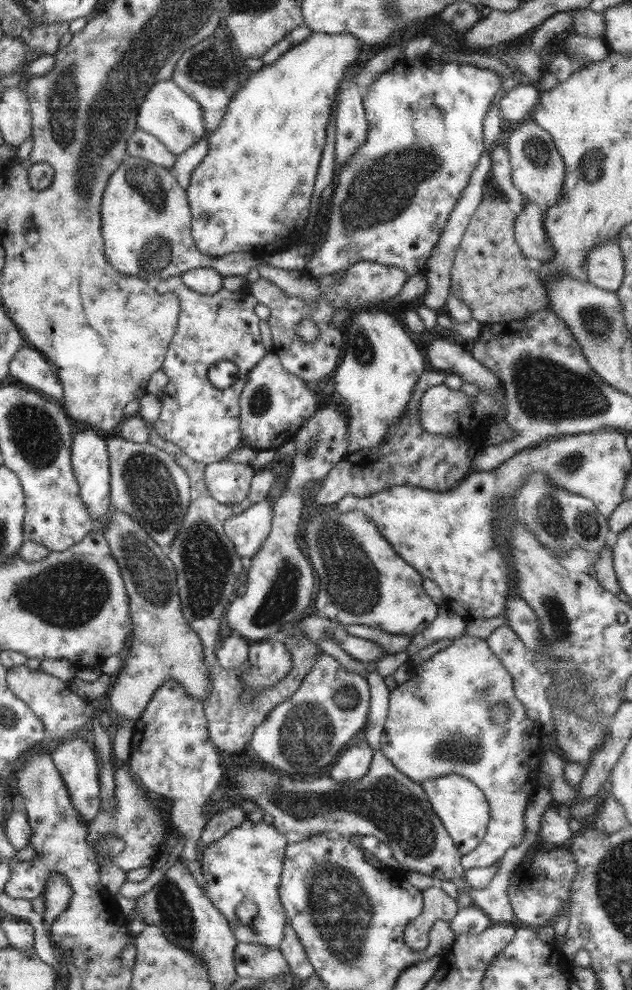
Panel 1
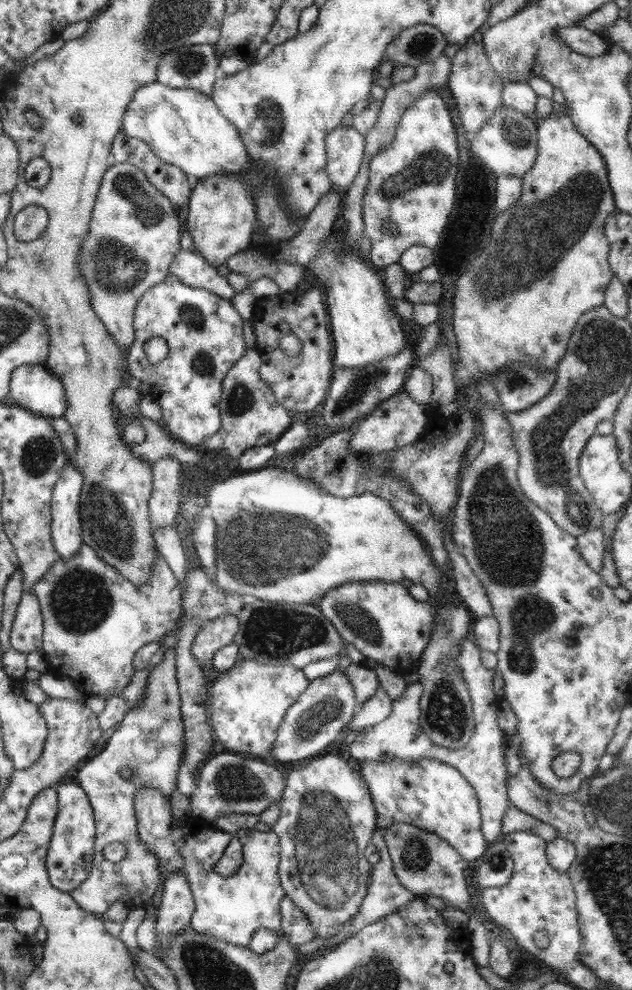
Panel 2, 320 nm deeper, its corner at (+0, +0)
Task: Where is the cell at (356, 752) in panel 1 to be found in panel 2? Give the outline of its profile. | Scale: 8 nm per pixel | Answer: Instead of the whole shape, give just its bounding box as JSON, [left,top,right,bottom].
[270,755,378,938]

